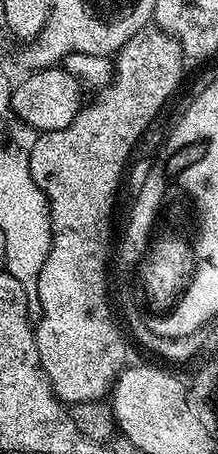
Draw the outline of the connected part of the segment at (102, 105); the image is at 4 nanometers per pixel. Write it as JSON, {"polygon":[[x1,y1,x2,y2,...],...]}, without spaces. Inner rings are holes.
{"polygon":[[148,25,140,29,137,33,133,33,133,37,129,37,129,41,125,41,123,48,118,51,113,59,113,74,111,77,110,87,104,87,98,92,99,99,88,102,77,113,75,120,65,129,60,131,45,131,36,138,33,145,33,153,29,157,29,169,33,173,33,181,37,181,39,188,45,193,47,203,51,207,51,218,55,221,56,241,55,248,48,259,47,267,44,267,42,283,40,283,40,291,44,306,47,311,47,316,43,319,43,326,39,329,39,333,35,337,35,344,39,350,39,360,45,369,45,373,51,382,53,393,58,397,60,403,70,405,72,403,98,403,110,392,115,385,115,378,119,376,123,370,127,359,127,347,123,344,124,332,121,327,111,322,107,315,107,307,104,306,103,285,106,281,103,280,102,274,102,259,109,252,109,243,113,238,111,232,111,210,115,207,115,194,119,191,119,182,123,179,123,170,127,167,127,158,131,155,131,150,139,143,139,138,147,131,147,126,154,121,159,115,159,110,167,103,167,98,174,93,179,87,179,82,183,79,183,63,185,64,185,56,183,47,174,35,165,33,161,28,154,25]]}

